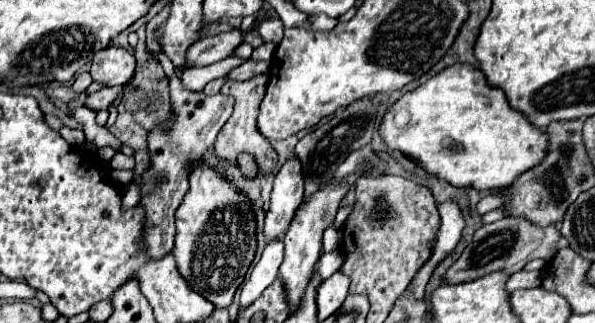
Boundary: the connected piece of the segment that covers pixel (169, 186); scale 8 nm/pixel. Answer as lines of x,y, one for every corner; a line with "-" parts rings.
163,52
152,55
163,67
169,78
171,90
171,106
173,106
173,128
171,130
153,130
149,132
149,150
151,150
151,168
145,172
141,182
141,206
147,212
147,226
145,226
145,244
149,244
149,256
159,258
173,248
175,236
175,210
183,202
189,190
189,166
203,158
203,154
213,146
221,126
229,120
233,112
233,96
213,94
207,96
203,92
191,92
183,88
181,78
177,76
175,67

